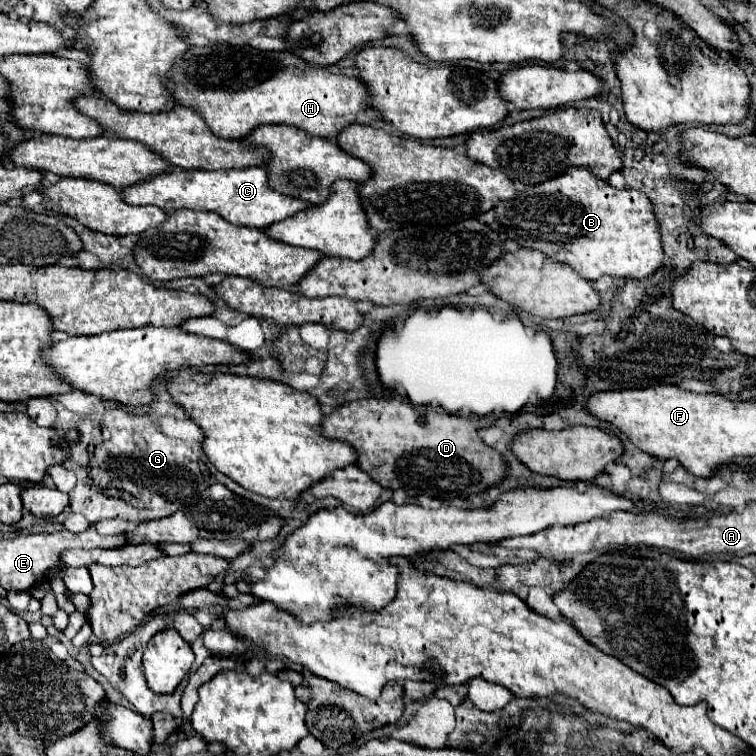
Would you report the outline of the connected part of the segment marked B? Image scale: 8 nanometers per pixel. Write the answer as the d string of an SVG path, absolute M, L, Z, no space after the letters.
M569 169L557 179L517 193L513 201L499 203L495 211L497 221L505 227L507 237L515 239L521 247L539 249L553 261L571 265L585 279L597 281L603 275L643 279L653 275L665 259L657 217L653 217L653 205L645 193L635 189L615 189L607 181L589 173L589 169Z

